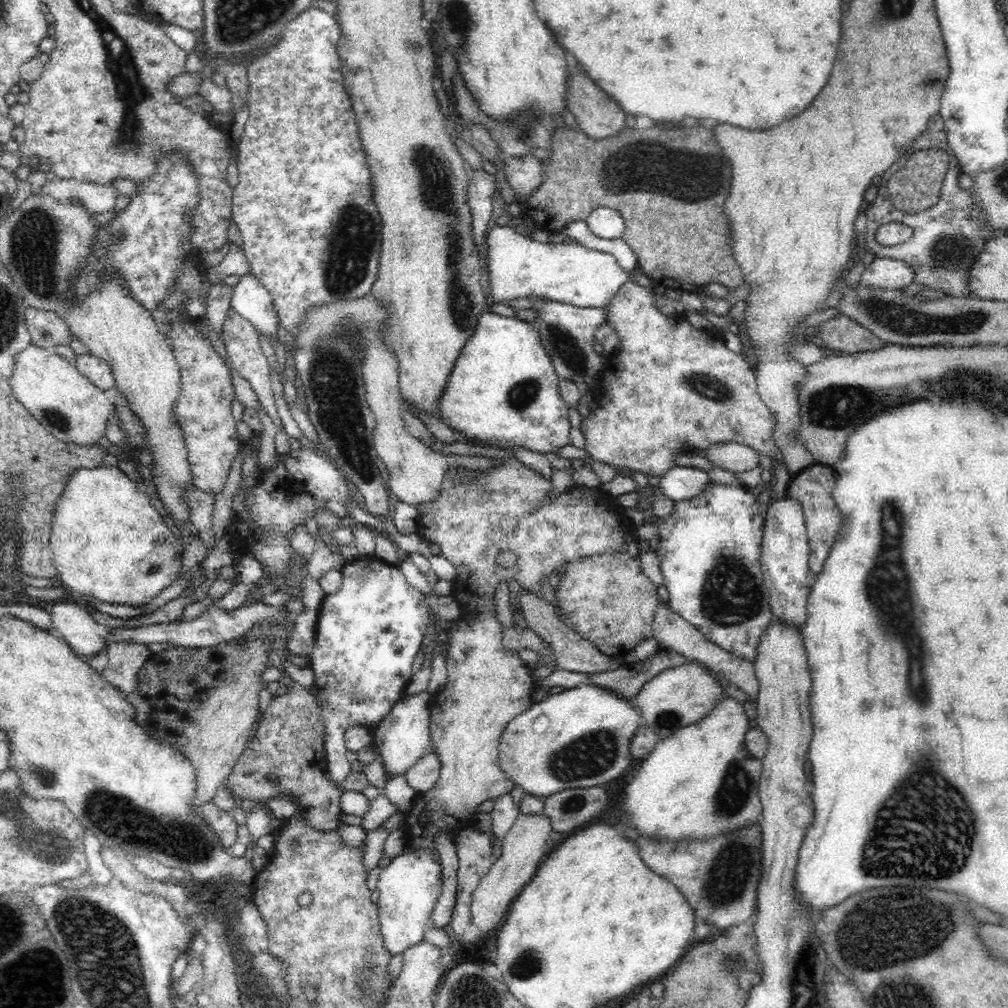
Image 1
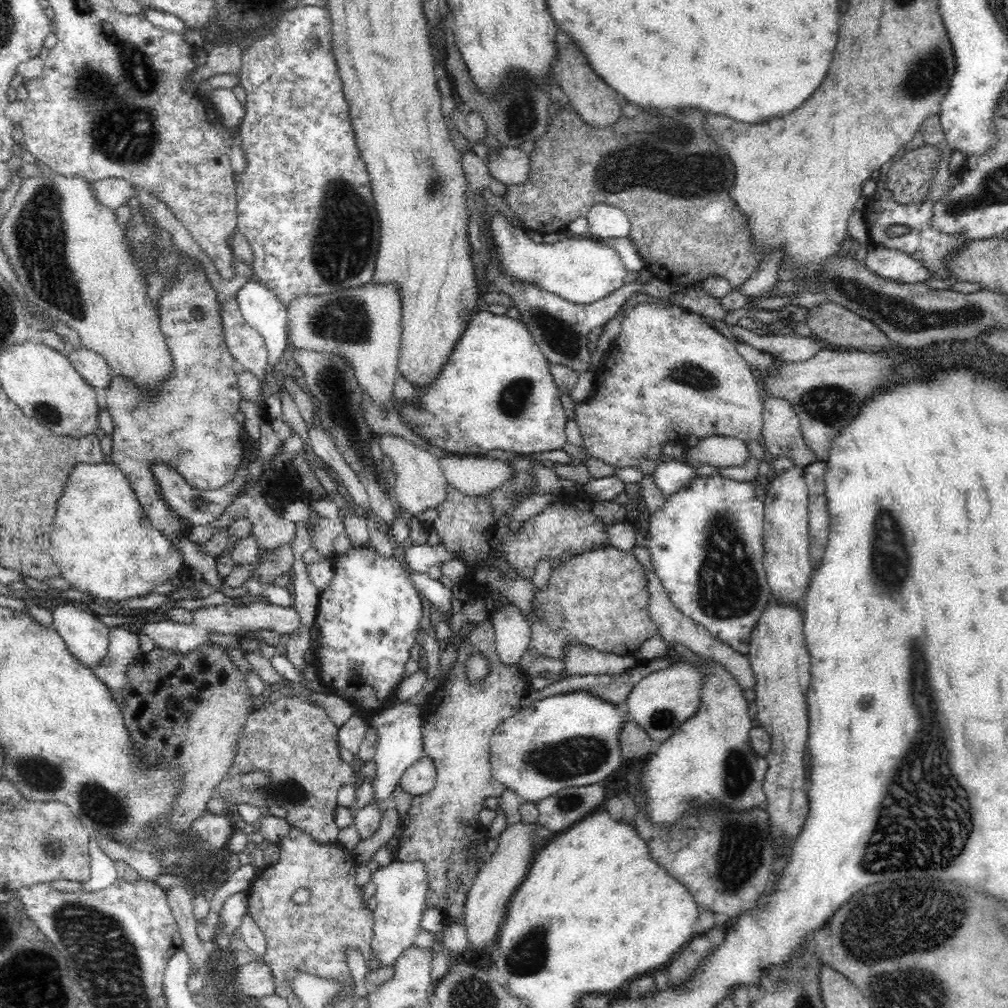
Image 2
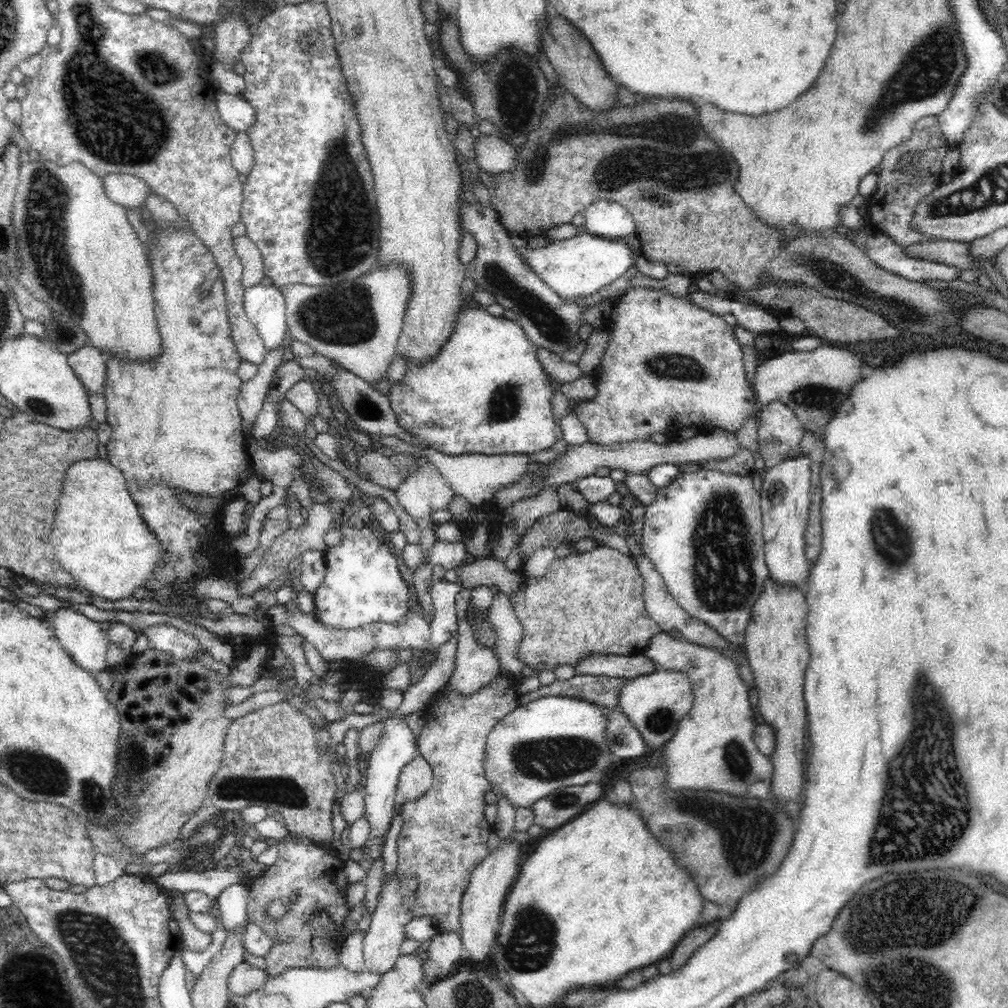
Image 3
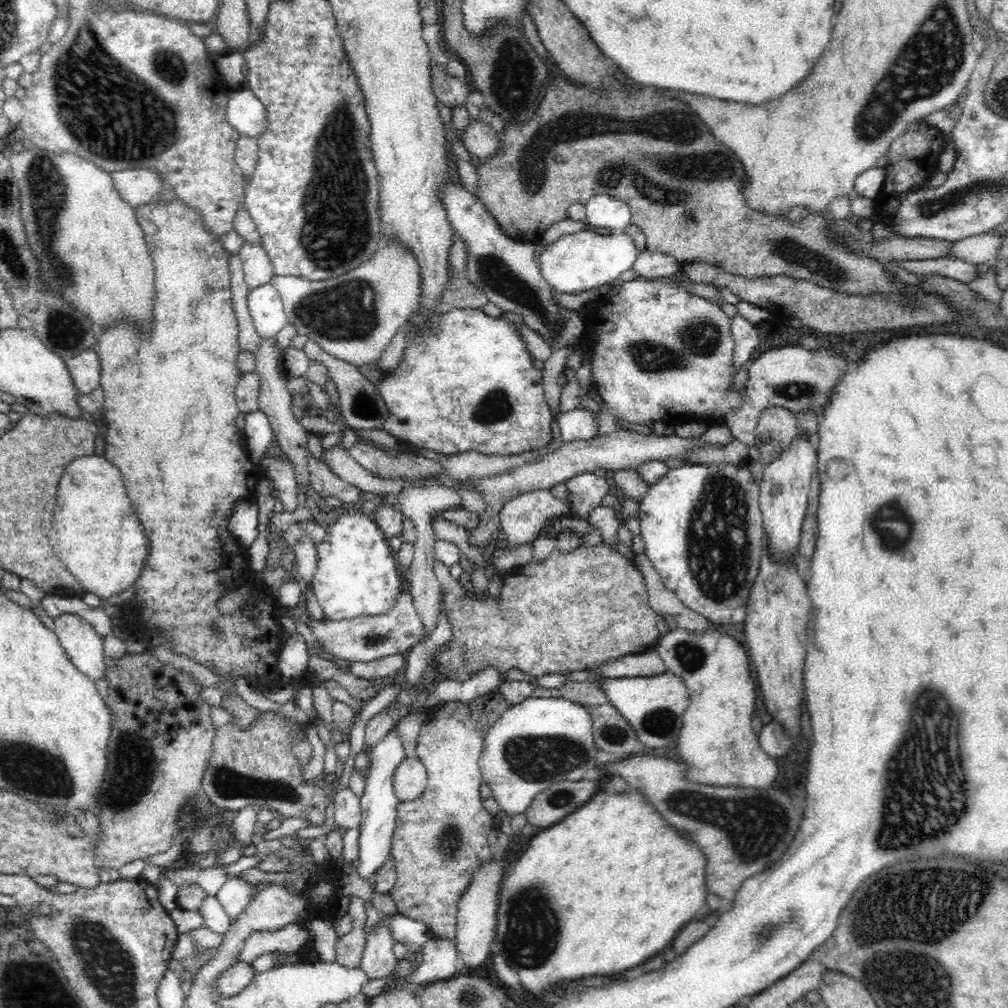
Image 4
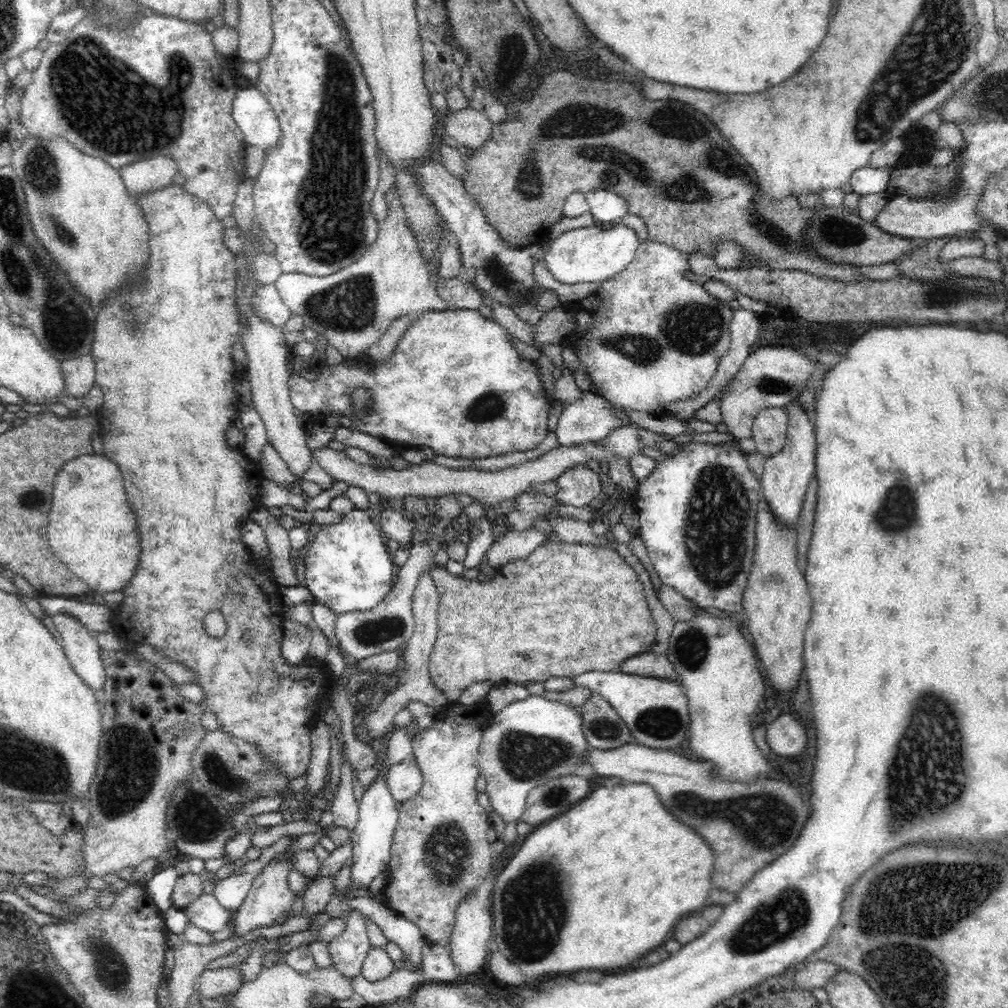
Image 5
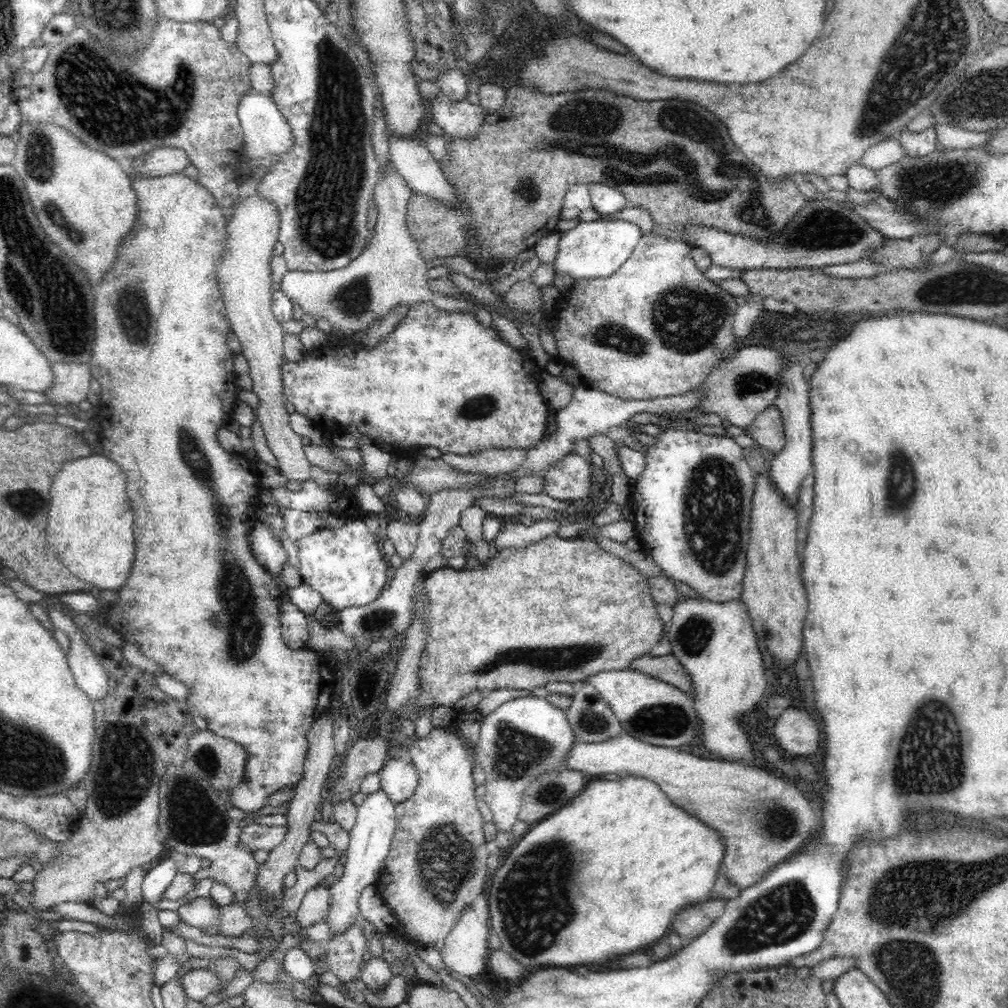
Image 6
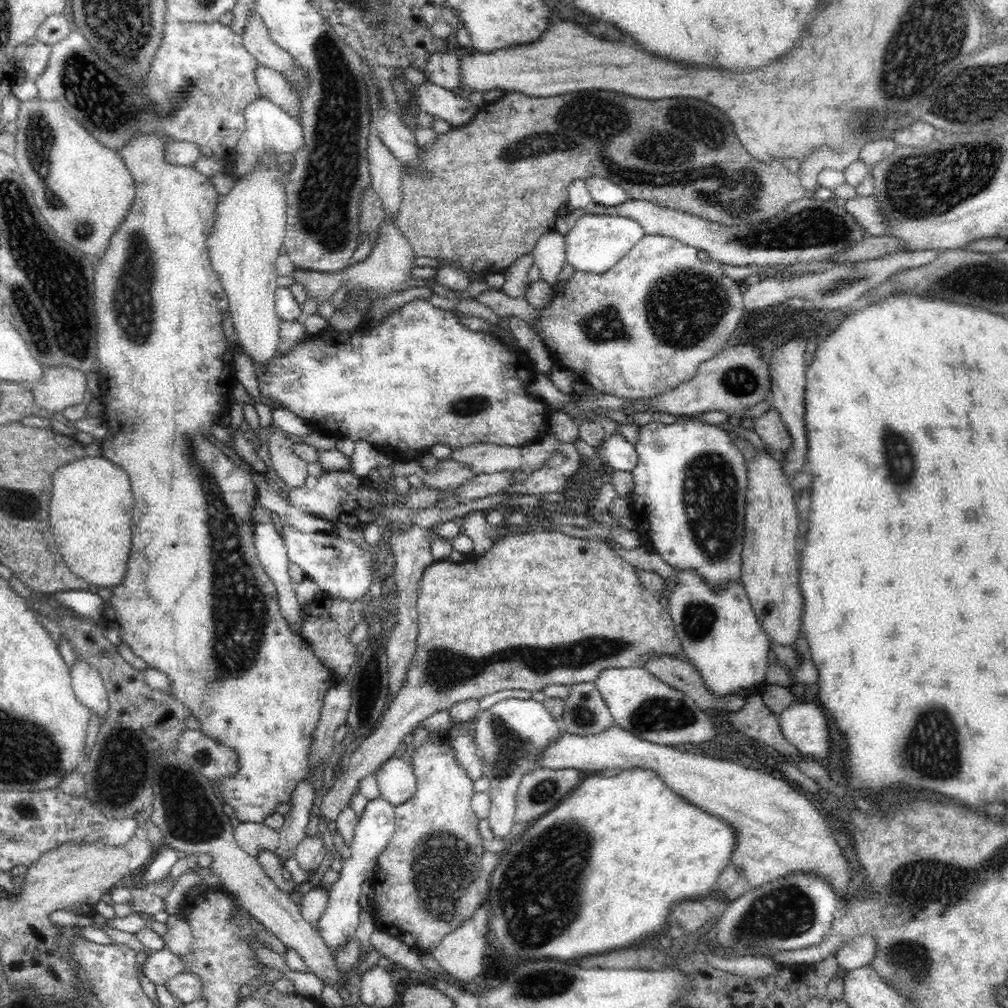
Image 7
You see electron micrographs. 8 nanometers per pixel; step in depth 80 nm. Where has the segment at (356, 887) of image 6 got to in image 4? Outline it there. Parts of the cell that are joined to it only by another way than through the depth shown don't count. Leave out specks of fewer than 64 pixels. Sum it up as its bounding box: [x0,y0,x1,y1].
[355,727,408,879]

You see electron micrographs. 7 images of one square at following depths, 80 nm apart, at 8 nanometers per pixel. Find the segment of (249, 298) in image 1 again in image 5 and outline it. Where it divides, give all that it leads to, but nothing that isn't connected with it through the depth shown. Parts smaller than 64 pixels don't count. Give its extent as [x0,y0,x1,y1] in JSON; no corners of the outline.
[250,284,291,328]

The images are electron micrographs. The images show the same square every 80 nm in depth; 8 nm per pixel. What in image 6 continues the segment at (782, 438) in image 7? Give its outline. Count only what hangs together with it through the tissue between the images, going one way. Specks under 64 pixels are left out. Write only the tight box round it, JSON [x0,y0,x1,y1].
[748,406,785,454]

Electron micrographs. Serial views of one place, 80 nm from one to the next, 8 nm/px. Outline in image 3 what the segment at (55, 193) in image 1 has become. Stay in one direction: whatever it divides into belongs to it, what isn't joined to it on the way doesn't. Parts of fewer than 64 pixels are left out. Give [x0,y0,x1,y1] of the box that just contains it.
[102,173,150,209]

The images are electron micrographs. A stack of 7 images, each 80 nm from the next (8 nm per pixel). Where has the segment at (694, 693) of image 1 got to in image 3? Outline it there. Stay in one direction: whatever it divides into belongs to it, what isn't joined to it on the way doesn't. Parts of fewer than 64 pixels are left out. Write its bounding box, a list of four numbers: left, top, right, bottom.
[618,668,694,750]

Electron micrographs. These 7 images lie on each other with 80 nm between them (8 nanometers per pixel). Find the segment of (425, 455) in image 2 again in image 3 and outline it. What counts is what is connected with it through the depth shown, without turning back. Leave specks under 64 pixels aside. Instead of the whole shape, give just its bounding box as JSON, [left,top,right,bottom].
[394,454,455,550]

